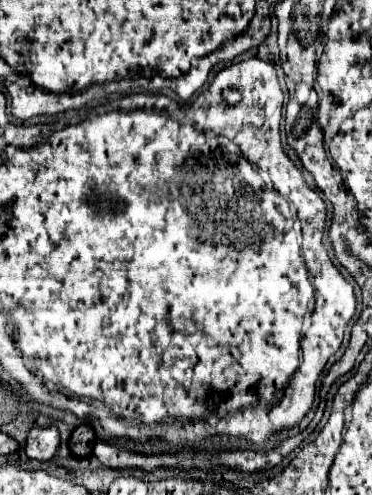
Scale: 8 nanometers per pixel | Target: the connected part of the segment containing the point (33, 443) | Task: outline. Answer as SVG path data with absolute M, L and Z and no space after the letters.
M34 427L26 439L26 457L38 461L50 461L60 445L60 435L54 427Z

